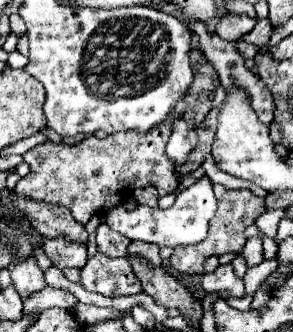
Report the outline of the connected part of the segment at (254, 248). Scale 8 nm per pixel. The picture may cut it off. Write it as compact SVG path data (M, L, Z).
M258 236L250 238L250 240L246 242L246 246L238 252L238 256L242 256L242 258L246 260L248 267L260 264L262 260L264 260L264 254L262 254L262 242L260 242L260 238L258 238Z

